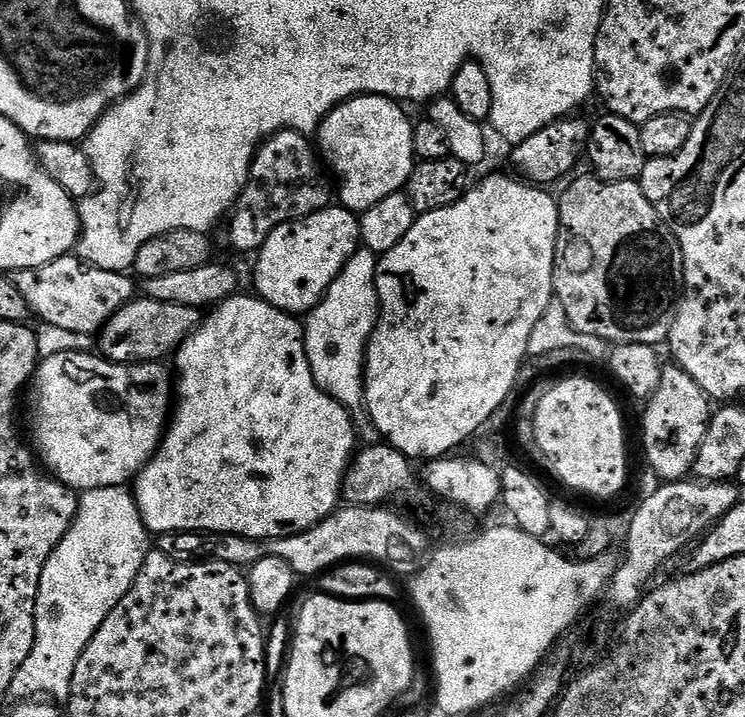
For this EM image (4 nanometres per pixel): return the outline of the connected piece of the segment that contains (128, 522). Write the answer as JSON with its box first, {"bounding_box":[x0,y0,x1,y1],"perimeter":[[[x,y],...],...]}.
{"bounding_box":[10,487,150,701],"perimeter":[[[127,487],[99,488],[79,497],[72,525],[42,570],[34,646],[18,674],[14,674],[10,689],[17,701],[29,698],[67,701],[70,682],[74,682],[74,666],[78,666],[82,650],[90,646],[90,638],[98,634],[110,610],[134,586],[150,551],[148,539],[150,533],[140,517],[136,497]]]}

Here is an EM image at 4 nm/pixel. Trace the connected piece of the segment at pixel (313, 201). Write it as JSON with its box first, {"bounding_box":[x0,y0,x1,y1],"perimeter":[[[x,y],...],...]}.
{"bounding_box":[227,132,334,253],"perimeter":[[[278,132],[265,140],[256,152],[248,185],[227,221],[228,240],[238,251],[259,253],[266,238],[270,238],[278,226],[306,218],[333,203],[334,188],[328,185],[329,173],[313,141],[311,144],[308,140],[311,139],[303,132]]]}

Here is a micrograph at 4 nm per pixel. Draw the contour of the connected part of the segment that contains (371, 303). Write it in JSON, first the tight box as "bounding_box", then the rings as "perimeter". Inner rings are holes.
{"bounding_box":[304,247,380,433],"perimeter":[[[357,247],[348,265],[334,278],[318,307],[307,313],[304,325],[304,349],[316,385],[334,398],[352,415],[361,433],[373,431],[372,420],[364,407],[364,358],[368,340],[380,319],[380,295],[376,289],[377,253]]]}

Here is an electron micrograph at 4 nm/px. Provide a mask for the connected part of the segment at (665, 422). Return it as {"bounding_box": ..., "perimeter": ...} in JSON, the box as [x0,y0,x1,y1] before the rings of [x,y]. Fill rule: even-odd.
{"bounding_box":[640,366,714,481],"perimeter":[[[669,366],[661,371],[658,390],[648,397],[643,408],[644,421],[640,428],[644,431],[644,456],[649,466],[661,476],[661,481],[685,479],[695,469],[696,455],[712,419],[714,408],[710,398],[686,370]]]}

